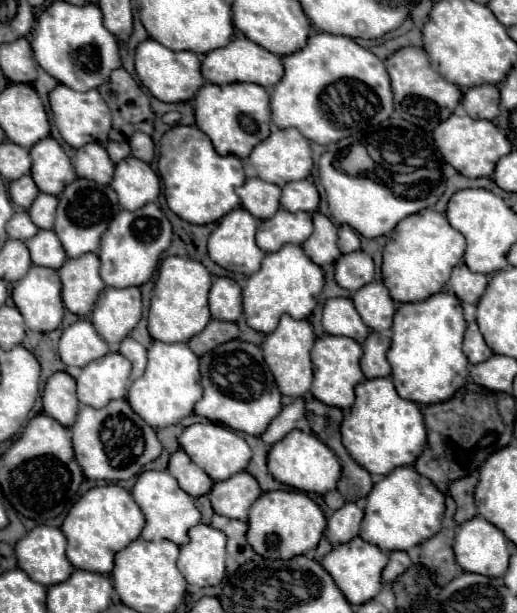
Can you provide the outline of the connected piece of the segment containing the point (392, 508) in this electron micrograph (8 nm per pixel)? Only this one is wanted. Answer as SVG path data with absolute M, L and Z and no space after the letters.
M412 466L392 470L372 486L366 498L360 538L378 546L382 552L410 550L440 532L444 508L444 496L438 488Z

